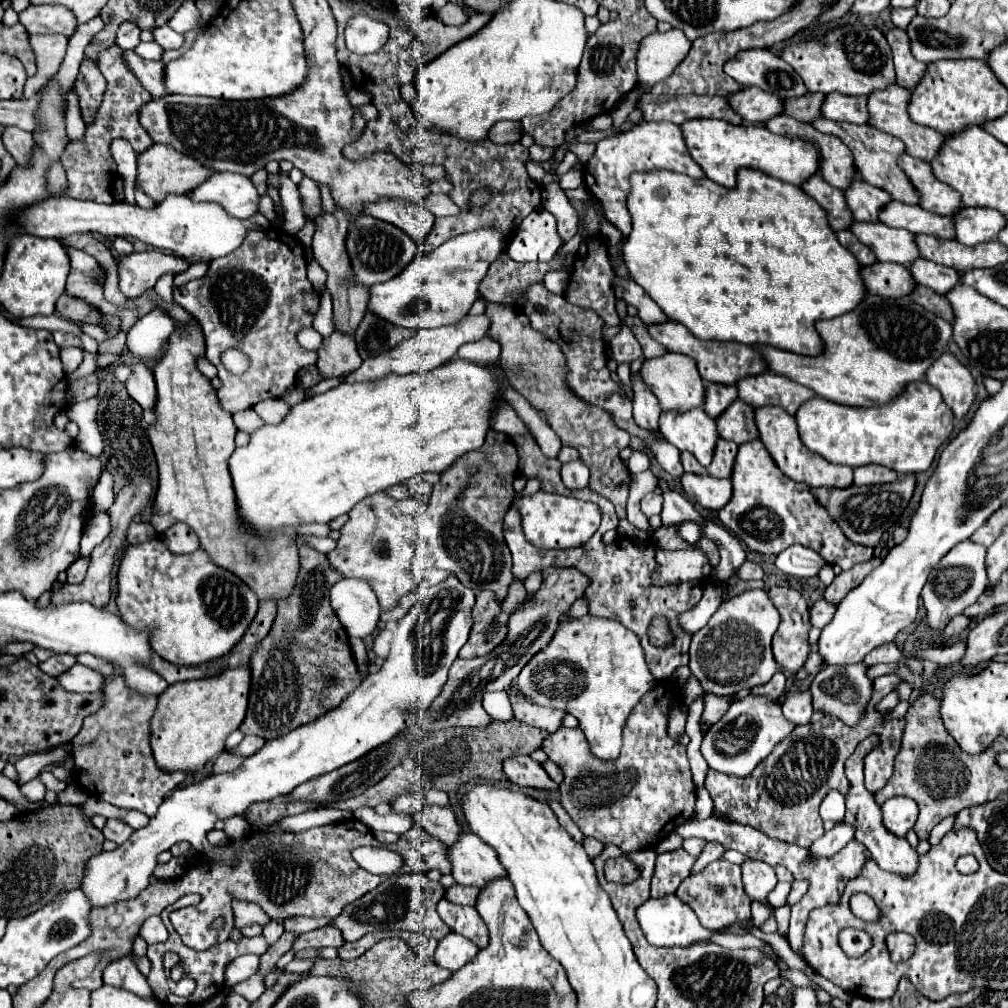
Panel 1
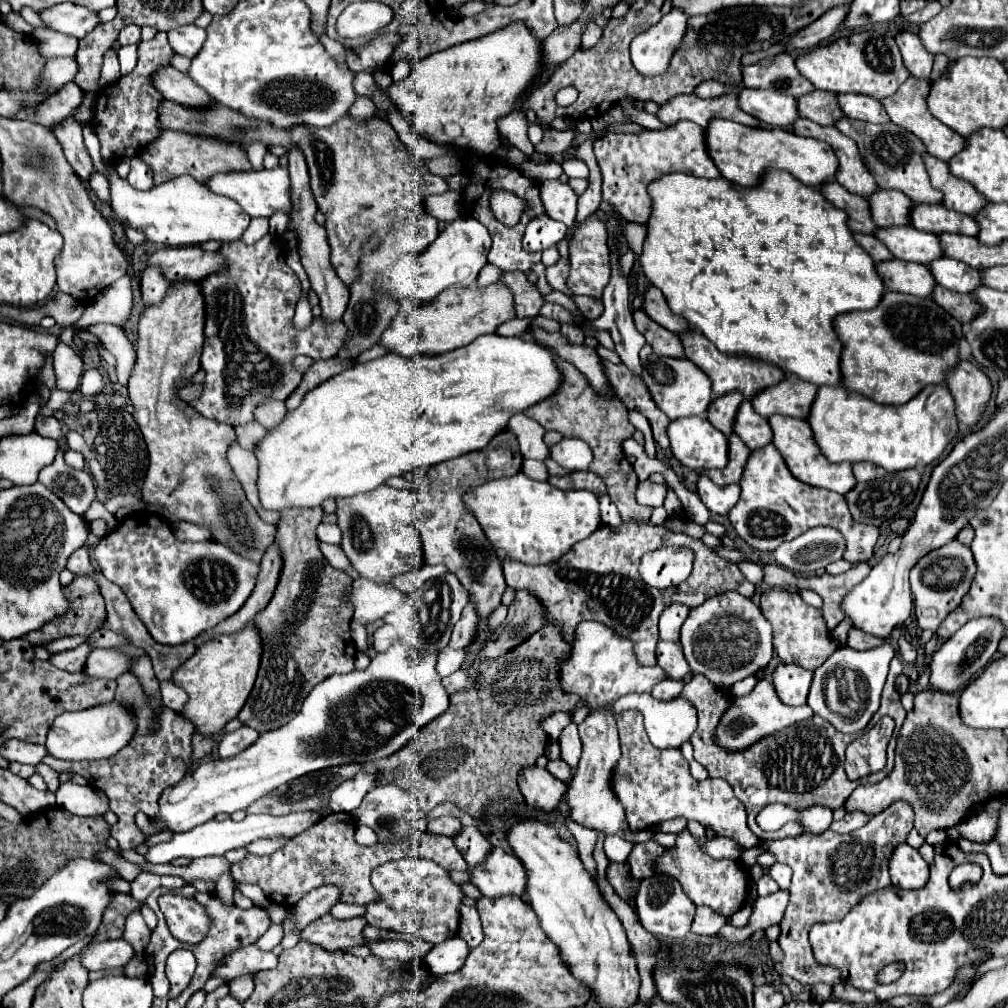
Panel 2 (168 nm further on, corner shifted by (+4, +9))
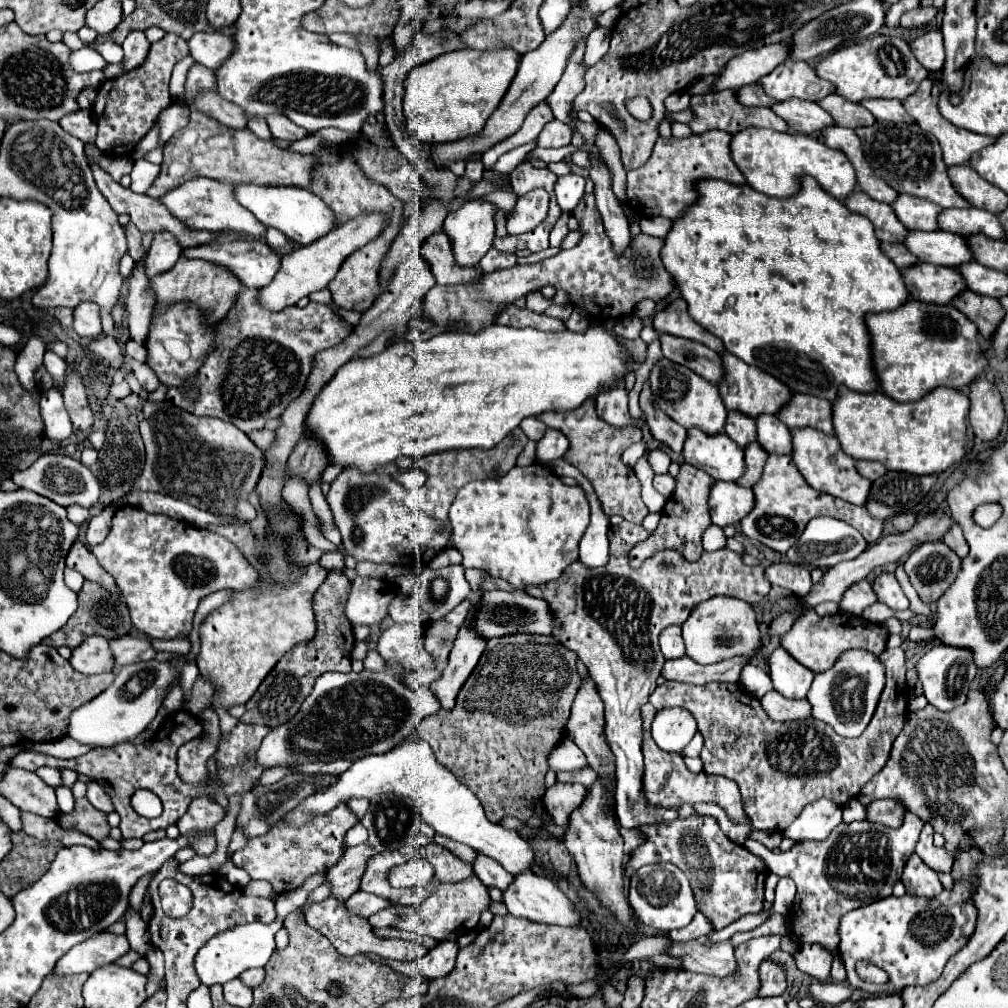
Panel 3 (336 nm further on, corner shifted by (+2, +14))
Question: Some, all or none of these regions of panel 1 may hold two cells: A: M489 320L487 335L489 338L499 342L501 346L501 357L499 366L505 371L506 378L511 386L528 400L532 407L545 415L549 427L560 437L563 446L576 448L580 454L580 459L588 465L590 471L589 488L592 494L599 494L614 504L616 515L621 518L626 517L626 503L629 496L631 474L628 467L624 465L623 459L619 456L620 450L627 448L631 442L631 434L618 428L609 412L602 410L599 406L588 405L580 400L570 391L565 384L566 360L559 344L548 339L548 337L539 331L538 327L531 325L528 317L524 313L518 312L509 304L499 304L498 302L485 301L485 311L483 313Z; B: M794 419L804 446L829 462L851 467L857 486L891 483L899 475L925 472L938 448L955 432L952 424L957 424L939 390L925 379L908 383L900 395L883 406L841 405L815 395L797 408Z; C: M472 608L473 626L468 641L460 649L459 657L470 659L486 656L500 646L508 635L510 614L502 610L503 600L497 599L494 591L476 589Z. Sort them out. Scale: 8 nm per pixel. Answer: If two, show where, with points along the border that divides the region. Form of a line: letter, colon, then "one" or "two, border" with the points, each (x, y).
A: one
B: two, border (853, 469), (856, 466), (876, 463), (889, 467), (898, 475)
C: one

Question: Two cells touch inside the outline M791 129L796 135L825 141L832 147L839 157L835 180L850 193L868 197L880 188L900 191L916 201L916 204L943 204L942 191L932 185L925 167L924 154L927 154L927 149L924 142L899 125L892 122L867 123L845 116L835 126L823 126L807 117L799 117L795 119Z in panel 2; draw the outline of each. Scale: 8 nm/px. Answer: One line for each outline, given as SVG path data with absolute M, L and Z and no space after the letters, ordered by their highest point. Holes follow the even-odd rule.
M842 117L835 123L843 135L855 141L862 161L880 189L896 190L908 195L916 204L943 204L942 191L936 189L930 182L928 170L925 167L924 154L927 154L924 142L911 131L892 122L885 124L867 123L867 121Z
M799 117L795 119L791 129L796 135L825 141L832 147L839 157L839 169L835 180L844 189L862 197L868 197L879 189L873 175L864 165L855 141L843 135L836 126L818 125L807 117Z

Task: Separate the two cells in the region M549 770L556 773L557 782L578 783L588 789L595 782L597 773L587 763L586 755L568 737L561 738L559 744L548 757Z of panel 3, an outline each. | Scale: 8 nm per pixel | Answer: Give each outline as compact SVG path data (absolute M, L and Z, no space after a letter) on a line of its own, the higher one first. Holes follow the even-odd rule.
M568 737L561 738L548 757L549 770L553 770L554 773L578 770L586 763L586 755Z
M588 763L578 770L559 771L556 773L557 782L578 783L586 786L588 789L591 783L595 782L597 773L589 766Z

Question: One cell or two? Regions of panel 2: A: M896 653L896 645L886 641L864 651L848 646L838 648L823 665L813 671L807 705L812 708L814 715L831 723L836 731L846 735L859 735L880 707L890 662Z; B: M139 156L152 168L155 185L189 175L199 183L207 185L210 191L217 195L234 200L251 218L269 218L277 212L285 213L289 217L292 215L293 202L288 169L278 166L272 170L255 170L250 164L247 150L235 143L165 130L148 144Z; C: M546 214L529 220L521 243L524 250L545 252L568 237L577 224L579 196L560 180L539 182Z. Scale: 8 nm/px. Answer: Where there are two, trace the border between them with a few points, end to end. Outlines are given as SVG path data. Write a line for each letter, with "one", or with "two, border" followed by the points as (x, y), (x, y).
A: one
B: two, border (254, 170), (220, 172), (215, 174), (207, 184)
C: two, border (546, 214), (559, 220), (569, 231)

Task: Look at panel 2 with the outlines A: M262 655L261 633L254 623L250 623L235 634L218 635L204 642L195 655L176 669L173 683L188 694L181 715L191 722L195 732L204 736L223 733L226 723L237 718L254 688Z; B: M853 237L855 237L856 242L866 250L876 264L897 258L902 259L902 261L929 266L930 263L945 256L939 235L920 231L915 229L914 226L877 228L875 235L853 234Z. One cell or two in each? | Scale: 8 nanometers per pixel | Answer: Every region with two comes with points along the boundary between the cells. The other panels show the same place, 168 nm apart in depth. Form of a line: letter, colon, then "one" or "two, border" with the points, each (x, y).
A: one
B: two, border (874, 237), (885, 246), (895, 257)

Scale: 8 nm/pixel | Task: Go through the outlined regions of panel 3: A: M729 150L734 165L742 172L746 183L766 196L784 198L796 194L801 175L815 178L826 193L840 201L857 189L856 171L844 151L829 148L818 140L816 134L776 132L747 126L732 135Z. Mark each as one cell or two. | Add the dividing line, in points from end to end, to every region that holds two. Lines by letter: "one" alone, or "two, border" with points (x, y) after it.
A: one

